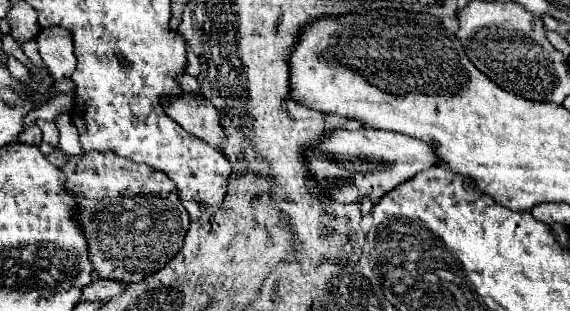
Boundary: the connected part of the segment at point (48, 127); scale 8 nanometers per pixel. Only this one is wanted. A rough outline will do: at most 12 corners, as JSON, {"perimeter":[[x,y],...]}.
{"perimeter":[[37,119],[43,141],[57,147],[59,129],[53,121]]}

